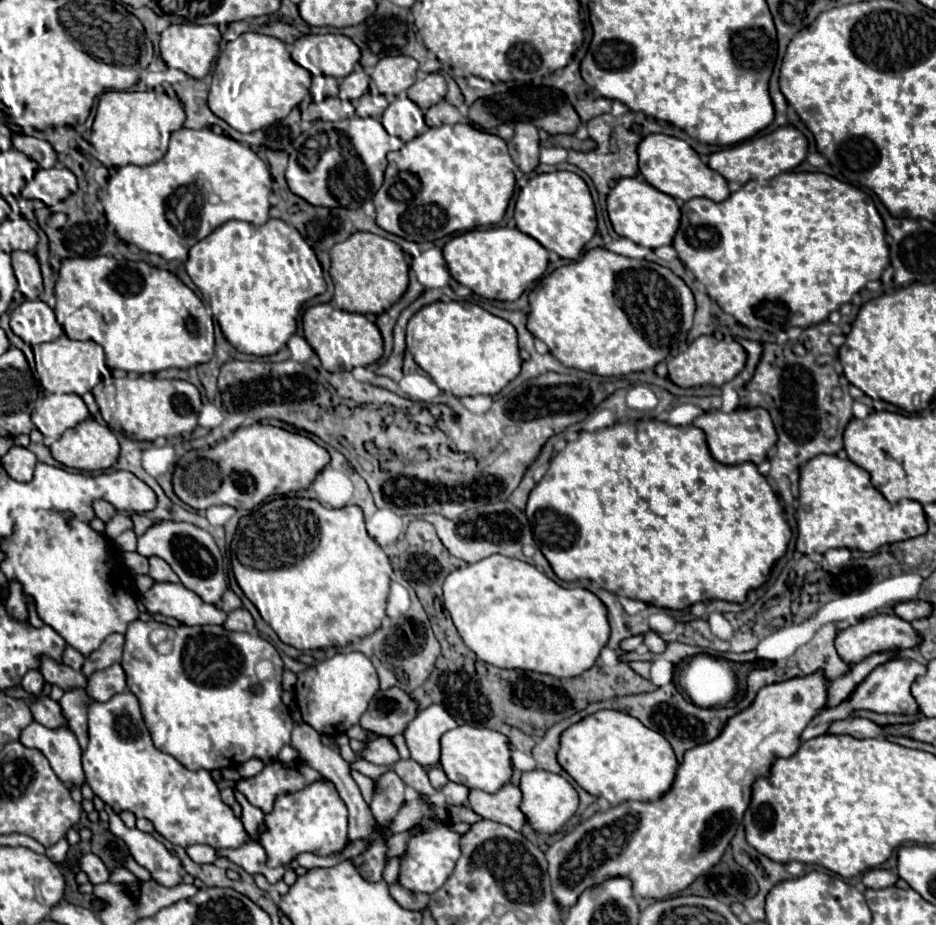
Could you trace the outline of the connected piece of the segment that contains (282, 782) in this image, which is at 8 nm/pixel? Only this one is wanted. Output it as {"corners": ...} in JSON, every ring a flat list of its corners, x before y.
{"corners":[[296,759,292,763,270,763,256,777,238,779,234,787,254,807,270,813,272,801,276,801,280,793,296,793,296,789,304,789,304,785,312,785,312,781,324,781,324,777]]}

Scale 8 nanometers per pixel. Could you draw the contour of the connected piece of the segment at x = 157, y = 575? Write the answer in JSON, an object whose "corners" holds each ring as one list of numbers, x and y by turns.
{"corners":[[150,557,150,577,158,583,180,583,178,575,160,557]]}

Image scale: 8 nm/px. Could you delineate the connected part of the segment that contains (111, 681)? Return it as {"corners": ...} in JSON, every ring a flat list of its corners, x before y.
{"corners":[[118,663,88,677,86,693,92,701,104,703,110,701,116,693,124,693,124,691,126,691,126,677,124,677,124,669]]}

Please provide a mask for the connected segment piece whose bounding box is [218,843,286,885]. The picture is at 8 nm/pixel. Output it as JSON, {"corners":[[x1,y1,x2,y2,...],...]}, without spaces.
{"corners":[[246,843,238,849,228,849,228,851,218,851,218,855,226,855,230,861,234,861,236,865,240,865,242,869,246,869,250,875,256,875,256,873,262,873,266,875,268,883,274,885,282,879,286,867,268,867,266,861,268,857,264,857,264,849,260,849,260,845,256,843]]}

